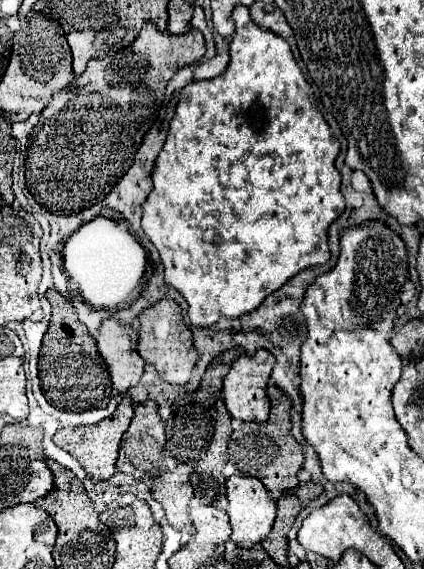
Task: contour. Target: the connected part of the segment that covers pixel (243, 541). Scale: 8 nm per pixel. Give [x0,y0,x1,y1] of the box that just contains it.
[227,475,275,547]

